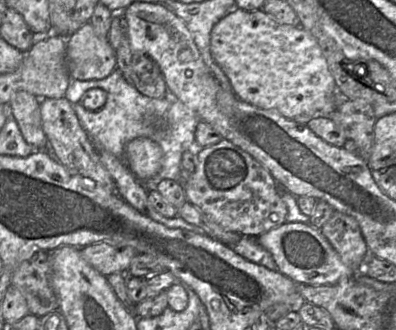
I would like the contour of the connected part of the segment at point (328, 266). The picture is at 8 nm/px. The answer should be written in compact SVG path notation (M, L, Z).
M284 223L257 237L258 243L273 257L277 270L296 284L328 285L357 275L356 268L344 264L320 229L309 223Z

